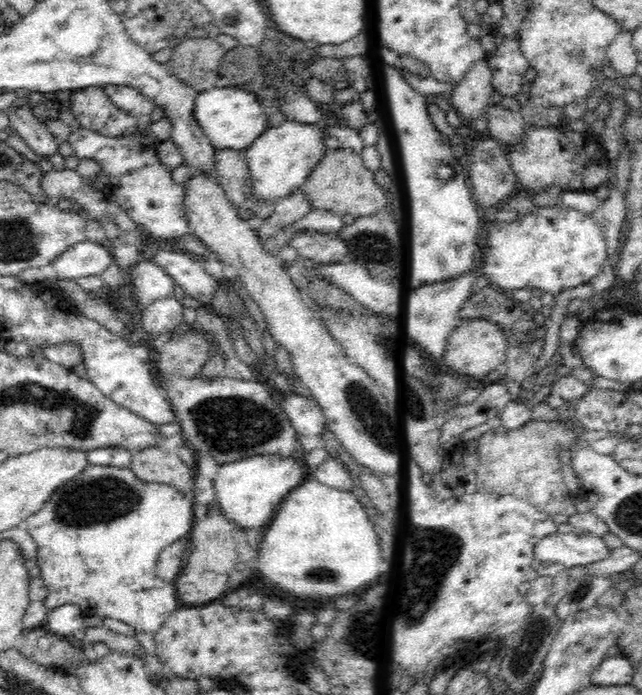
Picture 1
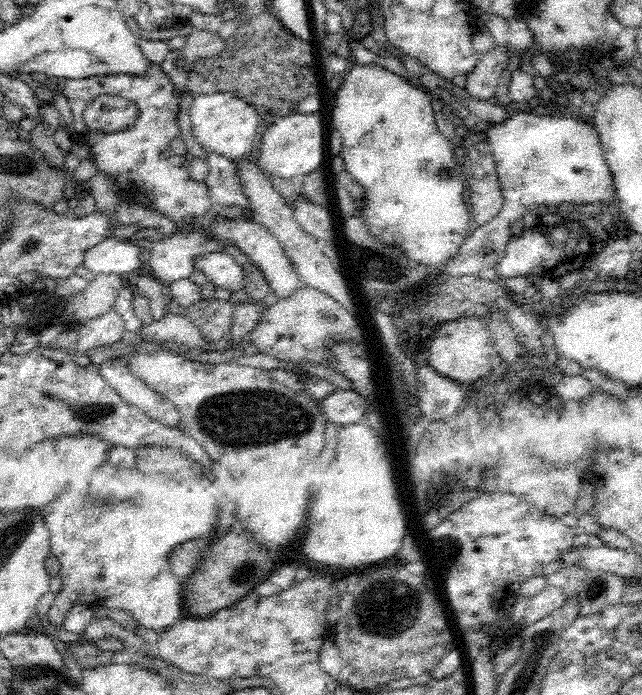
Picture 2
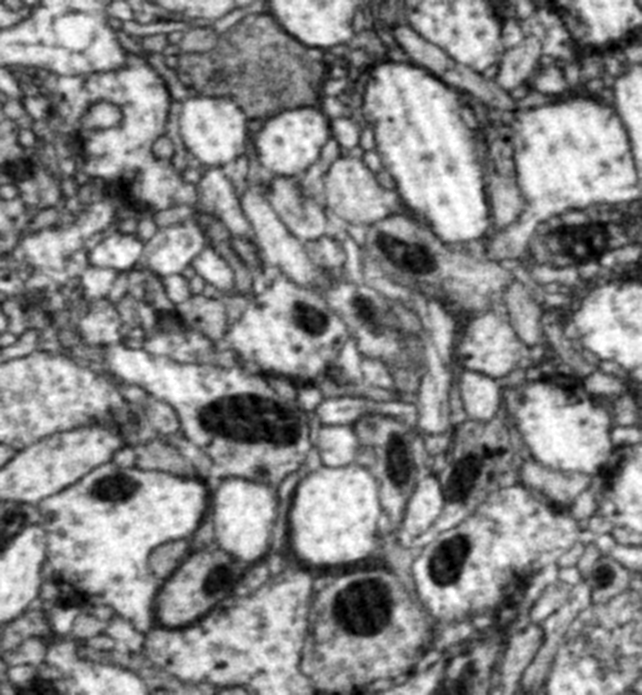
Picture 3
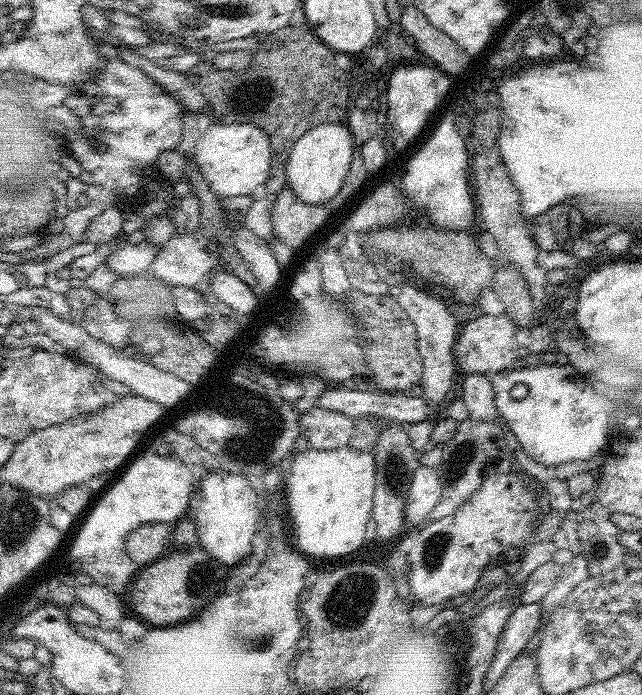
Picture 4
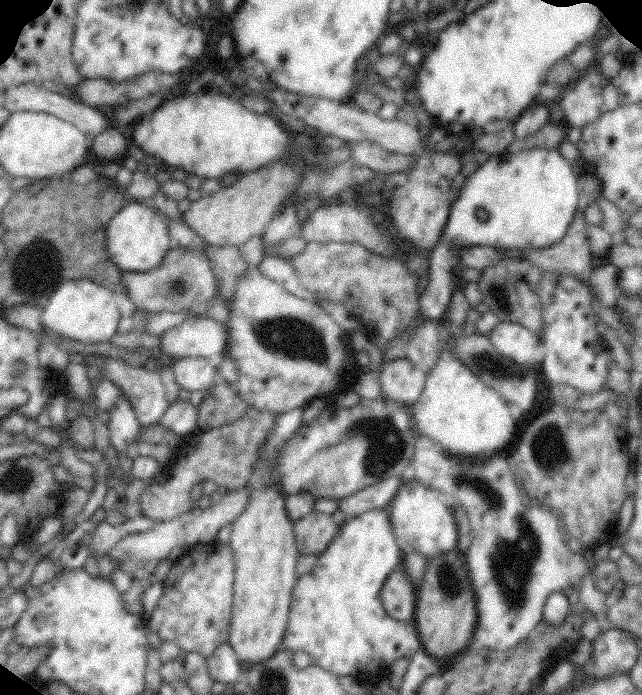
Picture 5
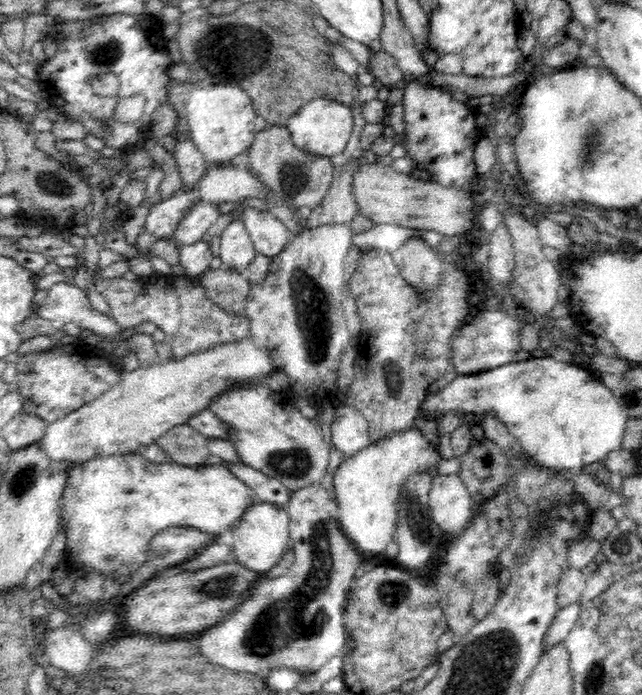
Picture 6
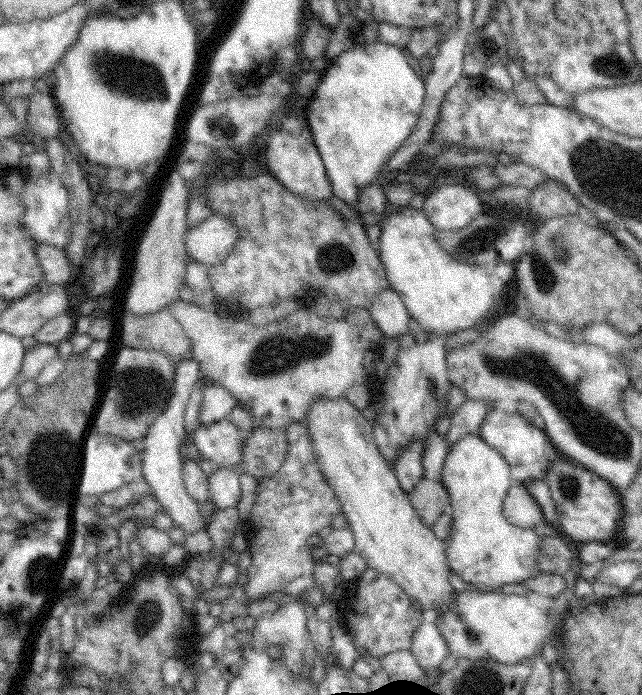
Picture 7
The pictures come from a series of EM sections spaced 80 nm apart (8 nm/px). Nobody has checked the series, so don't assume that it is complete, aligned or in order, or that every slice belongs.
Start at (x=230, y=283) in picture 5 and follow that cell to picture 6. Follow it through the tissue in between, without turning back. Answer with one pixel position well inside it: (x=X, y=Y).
(x=339, y=207)

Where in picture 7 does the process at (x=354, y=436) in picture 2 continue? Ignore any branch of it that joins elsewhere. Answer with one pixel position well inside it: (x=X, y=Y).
(x=390, y=314)

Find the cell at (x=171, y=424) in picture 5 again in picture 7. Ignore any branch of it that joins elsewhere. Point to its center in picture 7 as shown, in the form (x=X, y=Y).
(x=224, y=487)

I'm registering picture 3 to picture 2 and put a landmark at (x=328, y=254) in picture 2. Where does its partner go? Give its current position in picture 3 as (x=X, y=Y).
(x=310, y=259)

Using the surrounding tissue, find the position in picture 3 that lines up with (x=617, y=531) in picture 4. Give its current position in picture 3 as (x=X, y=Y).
(x=625, y=545)

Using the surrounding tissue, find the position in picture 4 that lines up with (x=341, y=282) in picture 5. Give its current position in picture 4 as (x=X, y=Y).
(x=375, y=331)

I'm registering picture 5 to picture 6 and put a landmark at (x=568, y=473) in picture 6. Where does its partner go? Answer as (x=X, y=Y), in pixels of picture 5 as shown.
(x=568, y=229)

